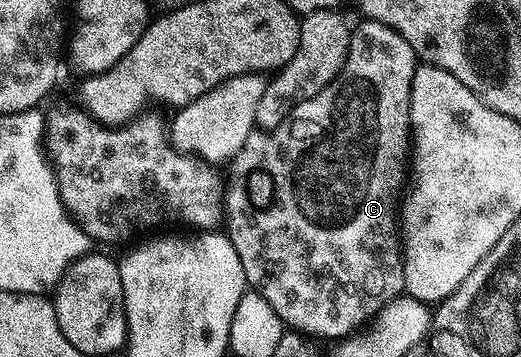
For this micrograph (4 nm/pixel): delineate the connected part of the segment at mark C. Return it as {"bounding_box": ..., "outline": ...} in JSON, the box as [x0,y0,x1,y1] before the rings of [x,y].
{"bounding_box":[224,19,416,341],"outline":[[[363,19],[361,23],[359,28],[353,29],[350,49],[338,75],[333,80],[325,81],[319,92],[317,89],[305,100],[301,100],[290,111],[290,116],[280,122],[280,126],[273,130],[250,132],[244,146],[240,146],[233,160],[229,161],[230,173],[224,176],[224,232],[229,236],[232,246],[236,246],[236,254],[240,254],[240,266],[244,266],[247,285],[262,294],[287,329],[299,330],[304,334],[312,332],[316,336],[327,336],[330,340],[339,339],[338,341],[353,337],[359,330],[365,329],[386,304],[403,295],[406,287],[400,243],[400,193],[408,176],[408,157],[412,152],[410,95],[416,57],[412,46],[408,46],[402,35],[388,25],[367,19]]]}

